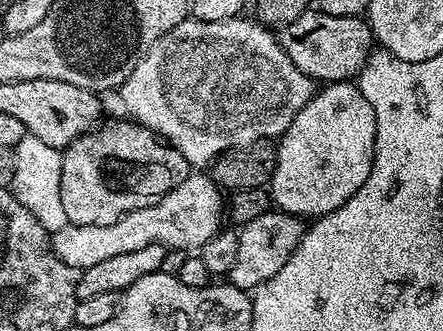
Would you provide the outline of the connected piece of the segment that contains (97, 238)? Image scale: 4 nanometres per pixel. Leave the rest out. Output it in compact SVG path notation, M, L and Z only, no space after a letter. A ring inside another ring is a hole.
M191 171L180 187L172 187L160 203L140 207L107 225L65 225L53 230L50 250L68 267L87 269L96 263L124 255L127 251L140 251L140 247L163 245L165 249L198 251L208 243L224 225L223 190L213 177L202 171ZM223 221L223 223L222 223Z

